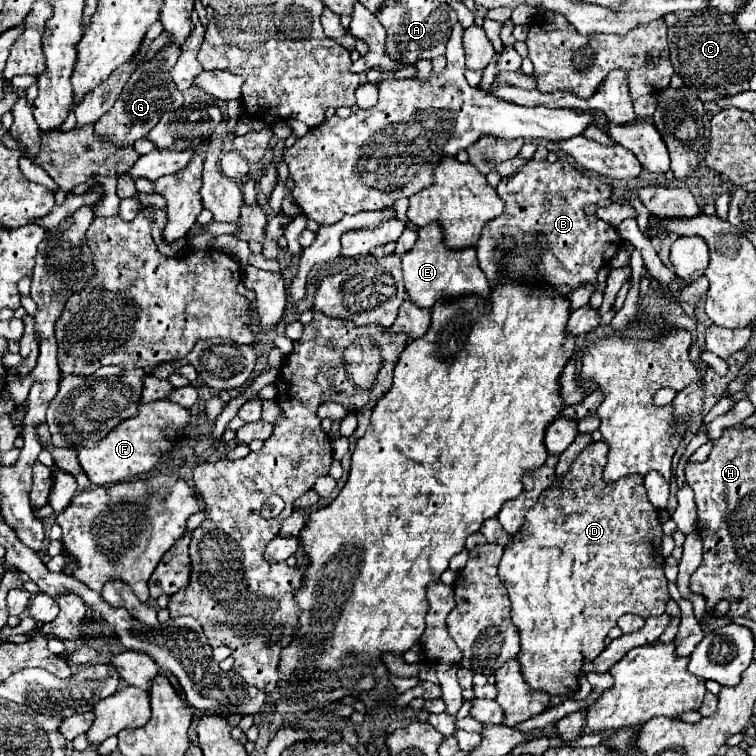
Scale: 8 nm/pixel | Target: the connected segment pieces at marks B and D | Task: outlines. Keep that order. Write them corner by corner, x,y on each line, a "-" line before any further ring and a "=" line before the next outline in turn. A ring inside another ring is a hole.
526,160
524,166
516,170
514,176
502,178
502,182
496,188
498,196
504,200
504,216
498,216
490,220
480,236
480,242
476,246
480,270
486,274
490,286
494,288
502,276
530,284
530,286
540,286
540,288
552,288
558,292
558,296
566,298
570,292
574,292
580,286
590,284
594,290
598,288
598,272
608,266
608,262
616,256
616,252
622,248
622,238
616,232
614,226
608,222
600,220
596,214
588,216
586,206
588,204
598,204
600,200
608,200
612,196
612,186
606,182
588,176
586,172
576,170
570,162
566,160
556,160
554,164
548,160
-
510,238
514,240
514,248
504,248
502,242
=
604,440
592,442
592,444
588,444
588,448
582,450
582,454
572,462
570,470
560,480
556,480
550,488
546,488
542,492
542,496
538,498
536,506
532,510
528,510
520,532
504,548
504,554
502,554
502,560
500,560
498,574
500,574
500,580
508,588
508,596
510,596
510,602
512,602
512,622
518,628
518,634
520,634
520,652
518,652
516,658
520,662
522,676
524,676
528,688
542,690
550,698
572,698
576,694
576,690
578,690
576,688
578,686
578,674
580,674
582,666
586,662
590,662
592,658
596,658
604,650
604,638
608,636
610,628
616,626
616,620
622,614
632,612
632,614
636,614
640,618
660,616
660,614
664,614
664,604
670,598
668,588
666,588
668,580
664,576
664,556
662,556
662,548
660,548
660,540
662,540
664,532
662,532
662,526
658,522
658,510
646,498
642,476
620,478
616,482
604,482
602,480
602,470
604,470
604,464
606,464
606,452
608,452
608,446
606,446

